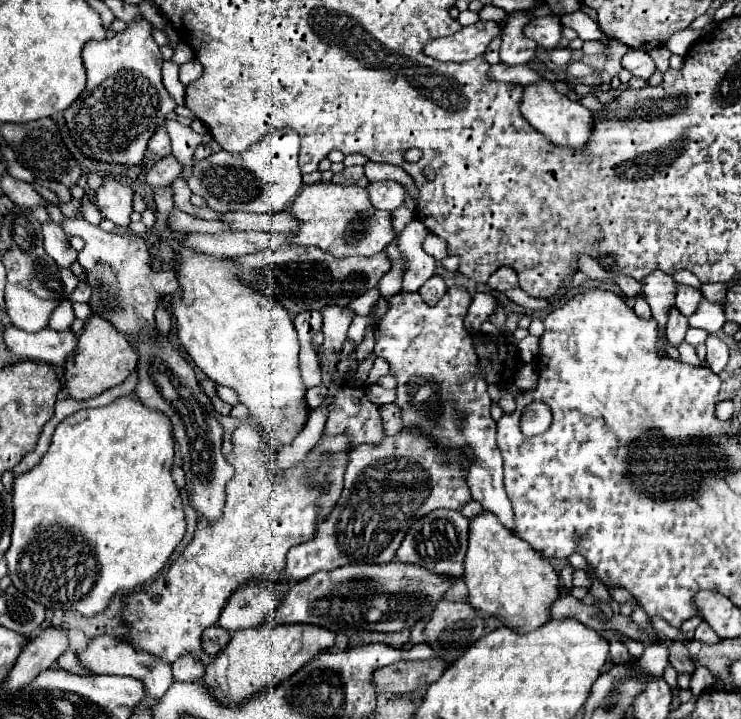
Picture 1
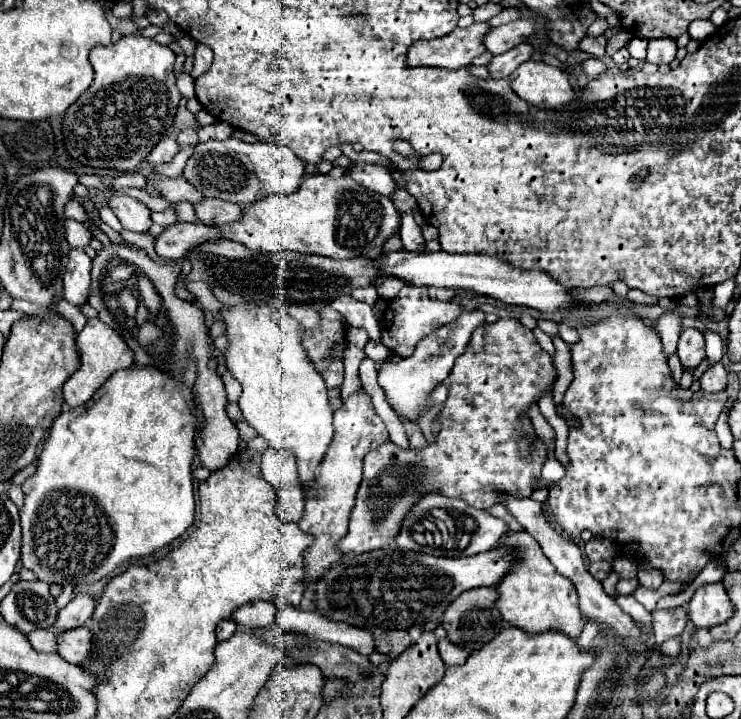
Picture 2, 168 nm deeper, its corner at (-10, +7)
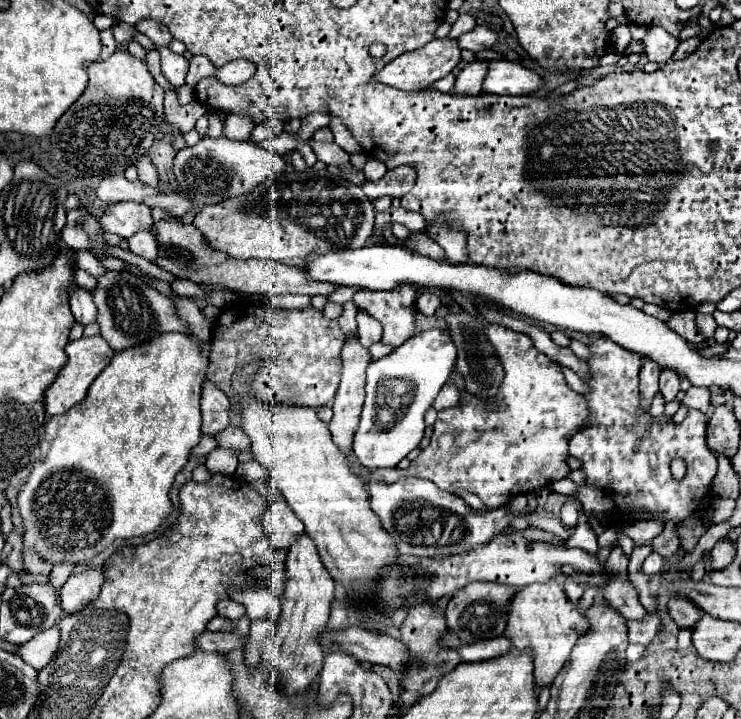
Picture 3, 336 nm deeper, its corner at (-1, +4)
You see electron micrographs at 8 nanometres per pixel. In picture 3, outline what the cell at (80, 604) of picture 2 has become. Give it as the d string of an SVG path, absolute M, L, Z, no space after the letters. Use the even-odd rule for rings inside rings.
M87 567L81 573L73 573L59 589L63 611L77 613L85 609L99 595L103 581L105 581L103 567Z

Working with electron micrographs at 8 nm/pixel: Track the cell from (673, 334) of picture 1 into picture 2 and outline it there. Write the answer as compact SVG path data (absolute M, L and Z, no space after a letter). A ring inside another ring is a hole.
M696 328L682 330L680 342L678 342L678 356L682 366L688 366L688 368L696 368L702 362L706 352L704 352L704 336L700 330Z

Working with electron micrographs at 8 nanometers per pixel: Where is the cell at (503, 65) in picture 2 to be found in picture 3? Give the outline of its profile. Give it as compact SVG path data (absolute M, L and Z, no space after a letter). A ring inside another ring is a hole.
M485 61L467 63L459 71L459 75L455 79L455 87L451 89L451 93L453 95L479 95L485 73L487 73L487 63Z

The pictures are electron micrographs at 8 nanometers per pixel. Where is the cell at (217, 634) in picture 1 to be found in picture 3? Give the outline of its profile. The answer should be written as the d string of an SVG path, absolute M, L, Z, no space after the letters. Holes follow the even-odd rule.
M213 617L207 623L207 629L209 631L233 631L233 623L229 619L223 619L223 617Z

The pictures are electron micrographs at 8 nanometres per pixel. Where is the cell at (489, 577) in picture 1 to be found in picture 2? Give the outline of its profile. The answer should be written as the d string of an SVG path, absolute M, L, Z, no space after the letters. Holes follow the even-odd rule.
M506 532L506 536L500 538L498 546L514 554L512 568L496 586L496 608L500 610L502 618L530 634L558 628L560 632L578 638L586 620L578 610L576 588L572 588L572 582L566 576L552 568L552 562L544 556L540 544L528 532Z

